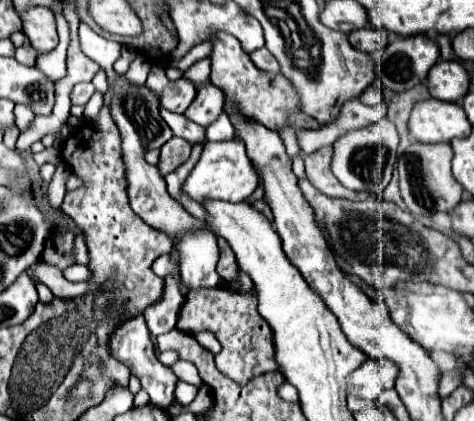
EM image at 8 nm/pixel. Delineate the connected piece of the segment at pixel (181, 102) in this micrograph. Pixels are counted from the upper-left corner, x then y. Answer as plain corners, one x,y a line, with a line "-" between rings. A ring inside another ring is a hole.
159,65
151,67
149,77
147,77
147,87
153,91
159,91
161,105
173,113
185,113
185,109
191,105
191,101
195,99
195,93
197,93
197,87
183,77
177,81
169,81
165,77
165,69
-
153,71
157,71
155,79
151,77

